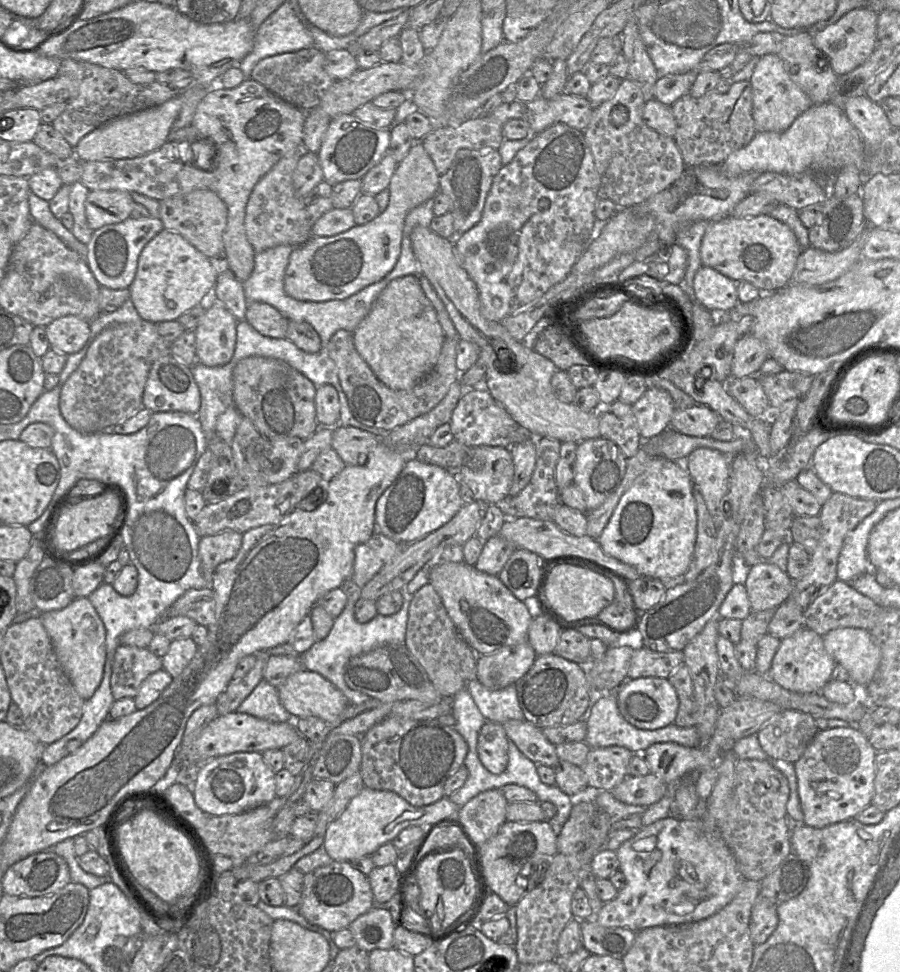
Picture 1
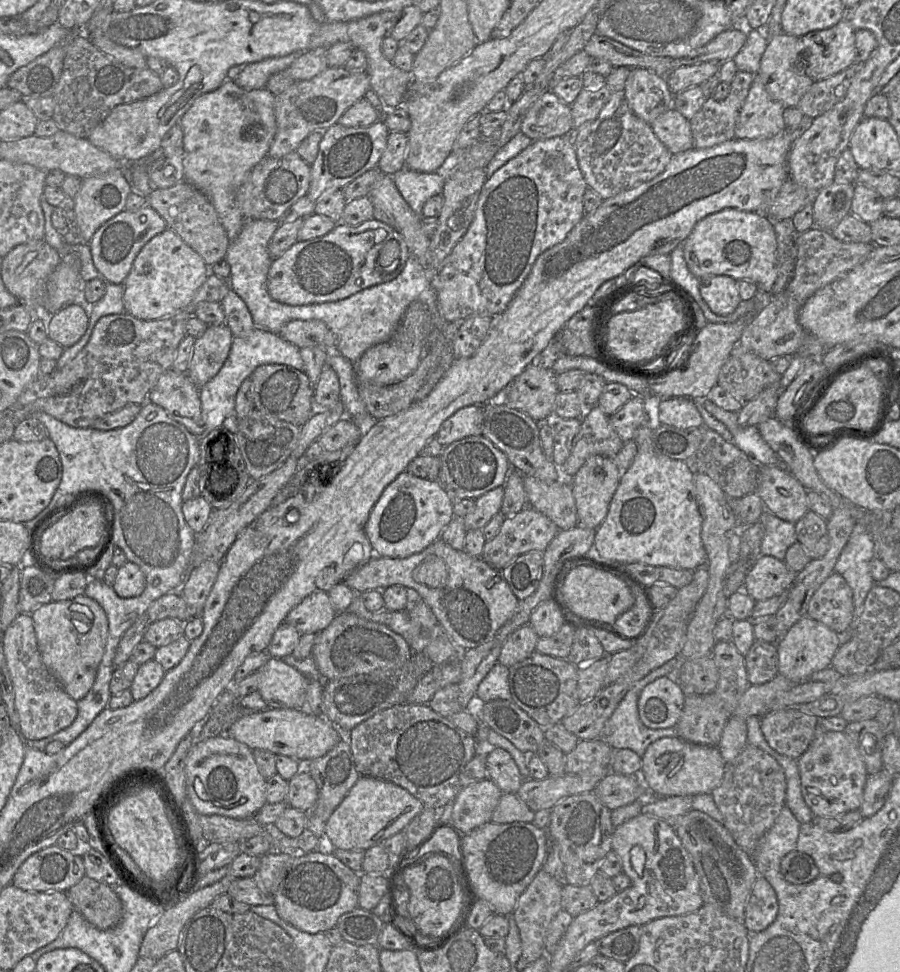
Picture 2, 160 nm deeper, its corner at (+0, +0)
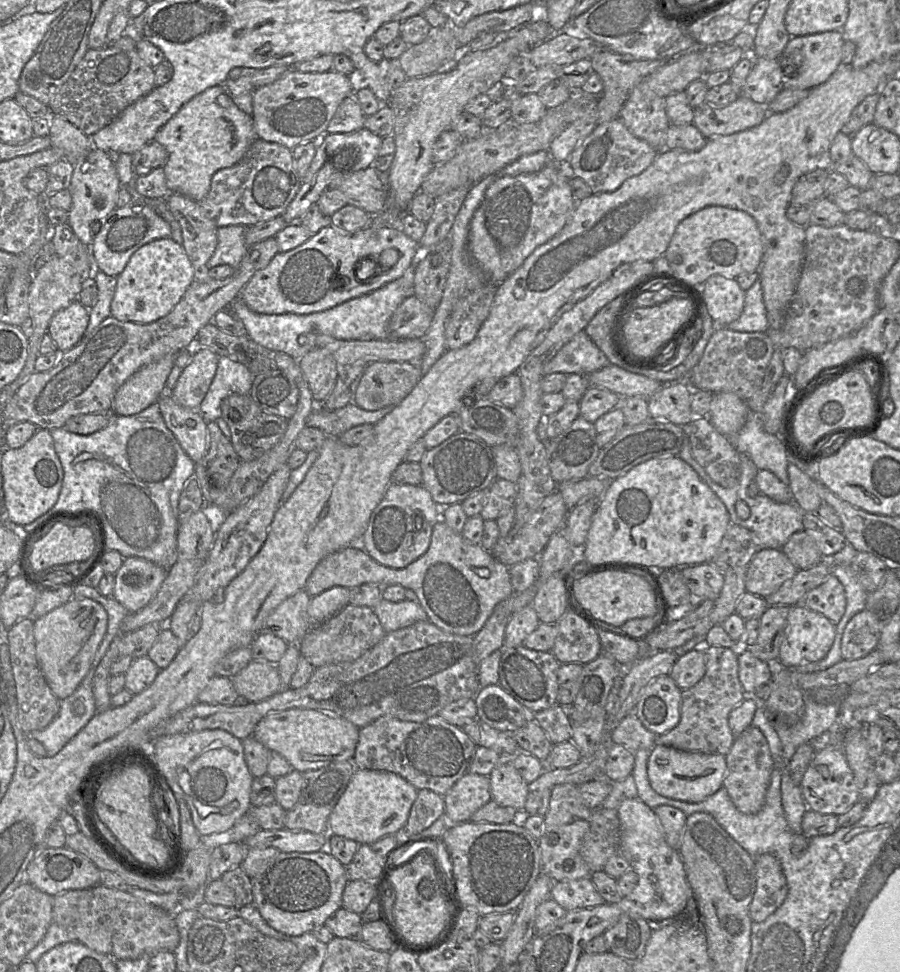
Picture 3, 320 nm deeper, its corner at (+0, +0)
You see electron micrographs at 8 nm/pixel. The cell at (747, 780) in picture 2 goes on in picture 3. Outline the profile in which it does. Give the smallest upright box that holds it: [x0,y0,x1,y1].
[722,725,775,813]

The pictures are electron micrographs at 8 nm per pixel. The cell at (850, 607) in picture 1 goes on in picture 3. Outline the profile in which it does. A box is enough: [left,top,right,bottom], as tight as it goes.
[802,574,846,626]

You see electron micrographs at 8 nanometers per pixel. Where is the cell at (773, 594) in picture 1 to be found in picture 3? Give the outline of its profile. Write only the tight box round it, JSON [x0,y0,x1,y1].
[746,548,797,598]

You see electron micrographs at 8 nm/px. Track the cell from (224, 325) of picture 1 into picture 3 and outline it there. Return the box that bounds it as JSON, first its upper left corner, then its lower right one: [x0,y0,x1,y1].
[168,347,219,409]

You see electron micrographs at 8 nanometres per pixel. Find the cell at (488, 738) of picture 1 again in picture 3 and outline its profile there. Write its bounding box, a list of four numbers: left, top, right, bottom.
[490,758,528,812]

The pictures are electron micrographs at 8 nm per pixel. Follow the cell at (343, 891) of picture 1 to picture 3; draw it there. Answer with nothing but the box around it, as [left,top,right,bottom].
[251,852,348,936]

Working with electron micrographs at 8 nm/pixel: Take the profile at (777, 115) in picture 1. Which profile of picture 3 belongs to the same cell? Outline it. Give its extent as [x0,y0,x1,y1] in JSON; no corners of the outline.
[694,96,767,138]

